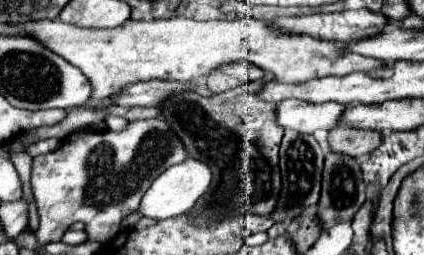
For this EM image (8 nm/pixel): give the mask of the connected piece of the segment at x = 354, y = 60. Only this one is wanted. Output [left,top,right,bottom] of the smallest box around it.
[23,17,389,99]

